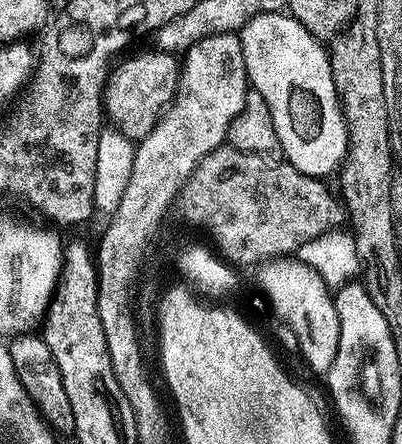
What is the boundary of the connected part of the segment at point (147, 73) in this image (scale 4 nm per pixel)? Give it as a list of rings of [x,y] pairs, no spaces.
[[[150,50],[141,56],[116,63],[110,69],[107,83],[103,86],[102,108],[106,119],[111,120],[121,134],[133,142],[144,140],[153,130],[153,126],[167,110],[175,91],[179,89],[181,64],[174,55],[158,50]]]

